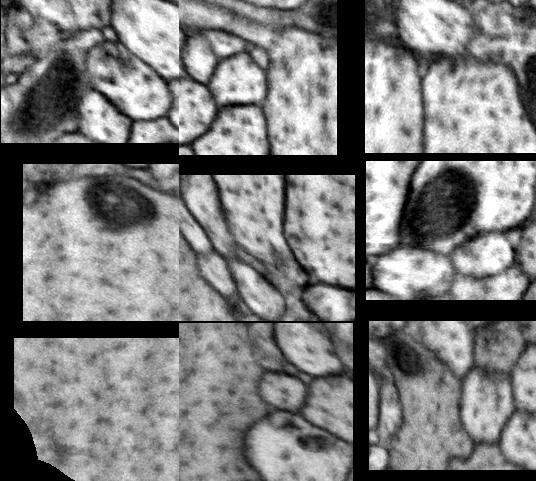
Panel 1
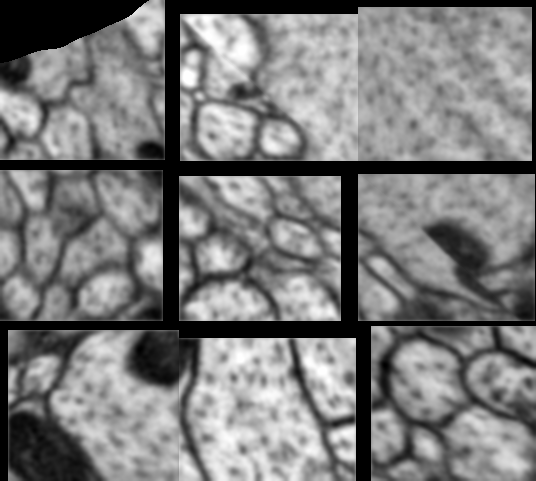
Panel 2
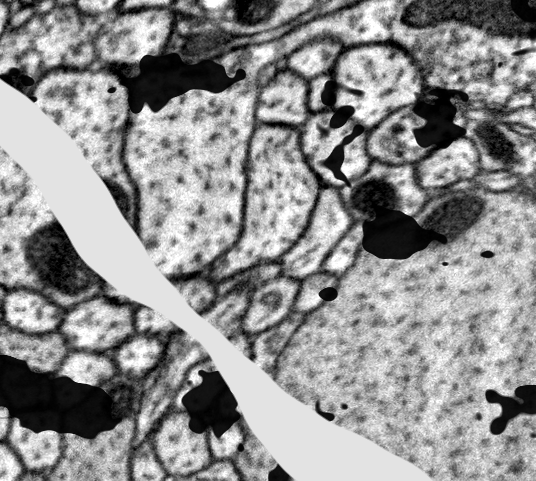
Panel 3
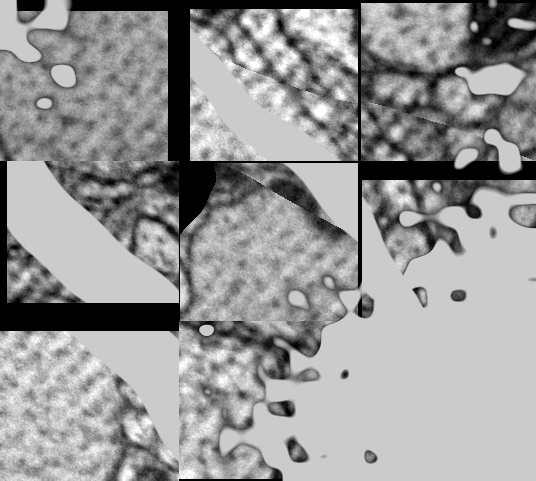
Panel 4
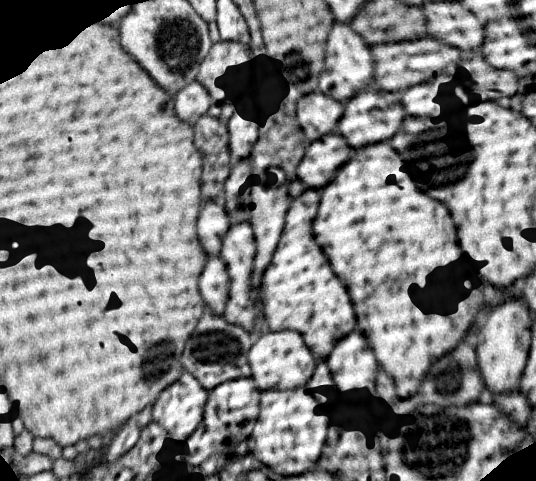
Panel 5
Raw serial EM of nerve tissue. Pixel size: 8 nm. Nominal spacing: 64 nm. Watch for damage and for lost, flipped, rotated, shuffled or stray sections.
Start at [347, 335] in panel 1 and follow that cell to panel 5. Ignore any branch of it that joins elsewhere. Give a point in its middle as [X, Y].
[317, 113]

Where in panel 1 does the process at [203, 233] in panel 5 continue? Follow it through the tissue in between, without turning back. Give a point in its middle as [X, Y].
[216, 271]

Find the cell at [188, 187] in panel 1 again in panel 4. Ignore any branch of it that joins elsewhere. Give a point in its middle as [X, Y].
[259, 19]

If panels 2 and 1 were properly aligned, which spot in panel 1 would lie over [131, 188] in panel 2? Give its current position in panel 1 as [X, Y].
[436, 343]

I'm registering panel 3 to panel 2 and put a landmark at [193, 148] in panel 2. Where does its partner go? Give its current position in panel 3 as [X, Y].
[152, 426]

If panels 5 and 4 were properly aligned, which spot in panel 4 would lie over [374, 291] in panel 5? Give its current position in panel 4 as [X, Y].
[184, 409]

